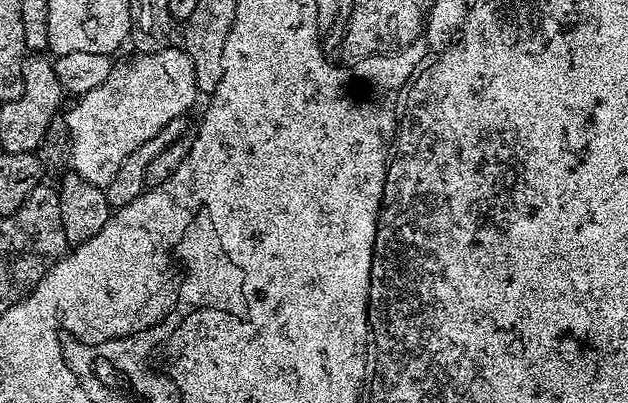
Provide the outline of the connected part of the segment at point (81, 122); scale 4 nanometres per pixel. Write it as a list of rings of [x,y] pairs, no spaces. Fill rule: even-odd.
[[[169,47],[157,53],[136,53],[129,61],[117,60],[106,76],[106,81],[81,96],[75,102],[77,105],[66,113],[72,140],[71,172],[82,175],[86,183],[101,187],[108,185],[110,179],[114,179],[118,167],[126,163],[126,155],[130,155],[130,151],[138,151],[146,139],[154,139],[154,135],[158,135],[158,131],[162,131],[170,119],[184,117],[196,97],[198,90],[194,79],[194,63],[190,63],[190,55],[183,48]]]

